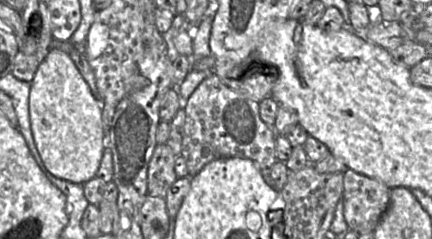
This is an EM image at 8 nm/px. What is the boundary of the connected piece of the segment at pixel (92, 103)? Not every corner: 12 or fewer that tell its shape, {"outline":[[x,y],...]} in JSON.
{"outline":[[70,55],[31,81],[30,126],[57,178],[96,177],[98,102]]}

